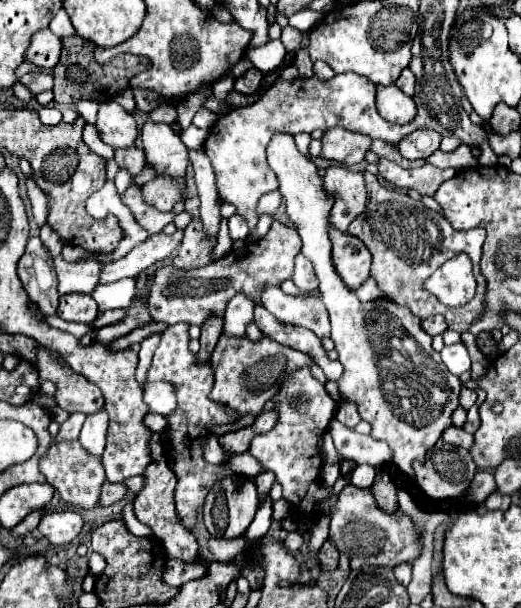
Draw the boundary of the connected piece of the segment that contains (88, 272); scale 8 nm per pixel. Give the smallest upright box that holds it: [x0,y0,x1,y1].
[53,257,101,295]

